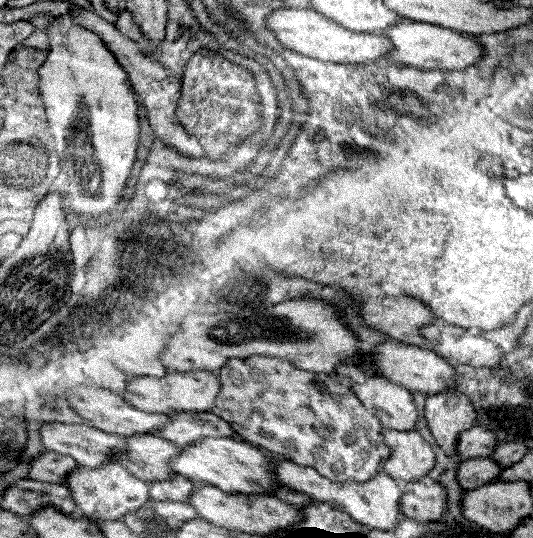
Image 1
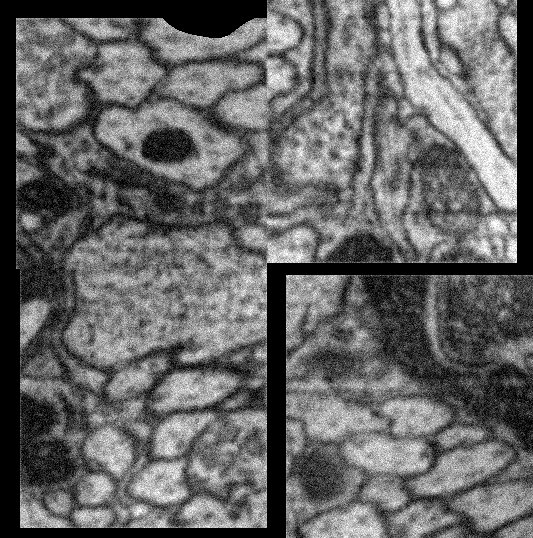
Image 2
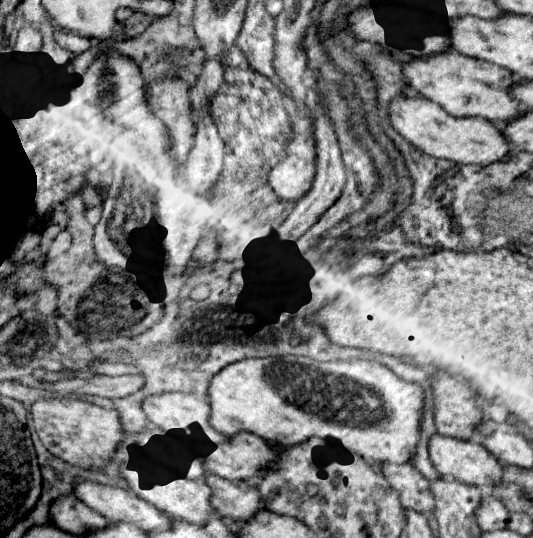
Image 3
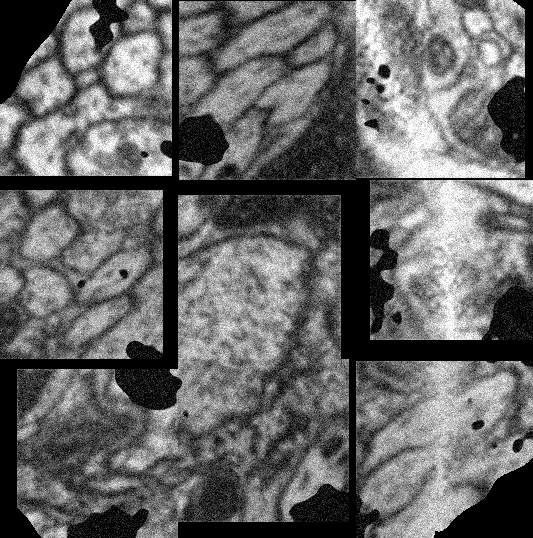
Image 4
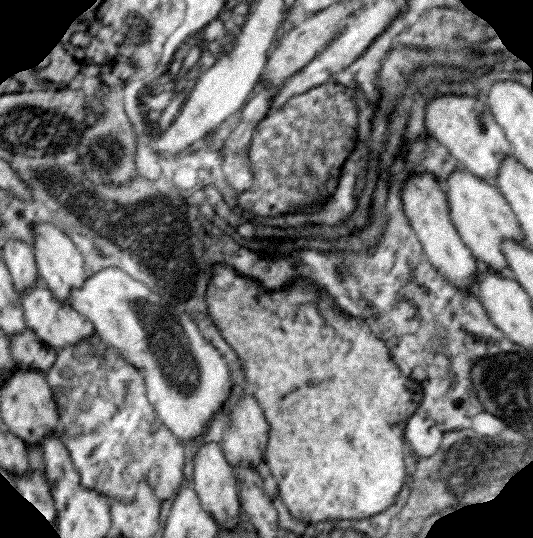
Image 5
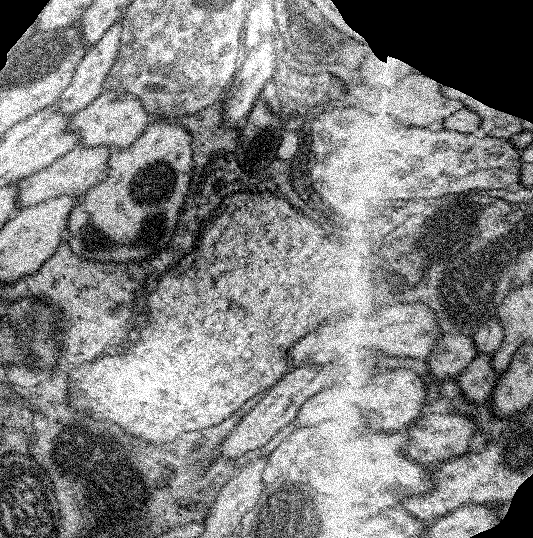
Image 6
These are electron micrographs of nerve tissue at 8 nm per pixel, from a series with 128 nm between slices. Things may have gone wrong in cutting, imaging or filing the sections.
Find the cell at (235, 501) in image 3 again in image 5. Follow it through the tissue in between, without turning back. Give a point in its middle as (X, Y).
(27, 349)

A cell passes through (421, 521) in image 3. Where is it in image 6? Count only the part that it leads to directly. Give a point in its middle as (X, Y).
(391, 403)

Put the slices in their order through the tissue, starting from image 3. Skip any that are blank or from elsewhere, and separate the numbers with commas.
3, 5, 1, 4, 2, 6

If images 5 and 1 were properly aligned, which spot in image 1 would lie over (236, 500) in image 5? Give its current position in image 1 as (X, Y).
(477, 373)

